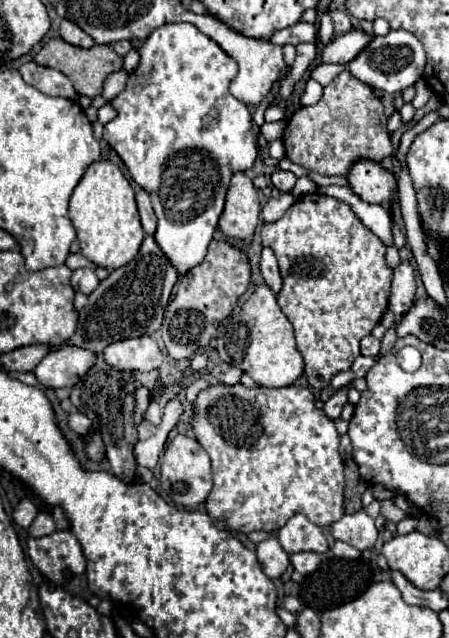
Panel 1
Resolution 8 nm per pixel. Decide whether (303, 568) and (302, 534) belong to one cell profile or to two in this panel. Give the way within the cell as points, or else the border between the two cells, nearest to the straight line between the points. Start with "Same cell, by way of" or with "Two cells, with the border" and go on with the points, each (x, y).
Two cells, with the border (289, 555), (303, 551), (317, 552), (321, 555), (324, 555)

